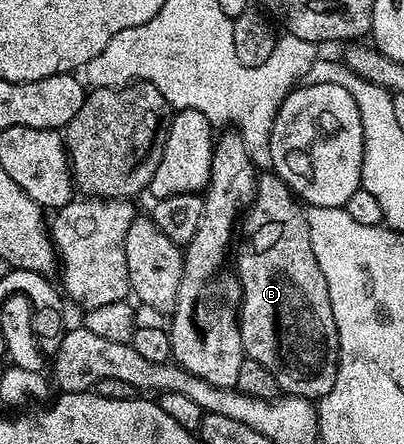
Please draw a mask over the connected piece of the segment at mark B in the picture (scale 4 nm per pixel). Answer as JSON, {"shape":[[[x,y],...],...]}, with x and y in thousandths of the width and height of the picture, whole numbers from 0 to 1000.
{"shape":[[[651,387],[631,412],[631,446],[599,484],[597,518],[621,527],[577,563],[592,644],[601,651],[601,673],[587,680],[601,795],[656,827],[656,838],[686,856],[703,890],[795,899],[819,881],[834,851],[839,759],[834,730],[824,721],[824,694],[814,685],[814,640],[804,640],[795,595],[785,595],[785,577],[775,577],[757,471],[733,453],[720,426],[688,392]]]}

